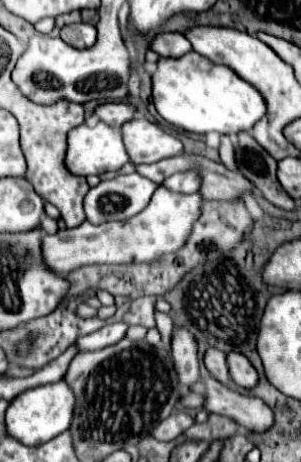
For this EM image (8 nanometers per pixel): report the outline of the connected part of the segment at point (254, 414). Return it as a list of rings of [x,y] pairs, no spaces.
[[[205,377],[201,383],[205,385],[205,411],[231,417],[253,431],[265,431],[273,425],[273,413],[261,399],[239,395],[213,377]]]

